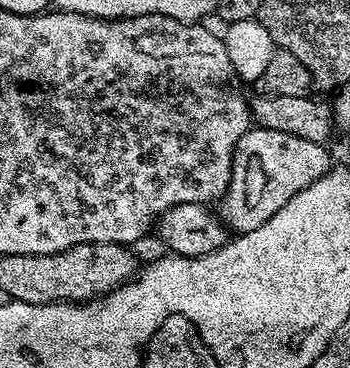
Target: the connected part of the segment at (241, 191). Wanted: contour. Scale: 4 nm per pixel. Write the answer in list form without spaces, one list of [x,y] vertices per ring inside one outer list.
[[[253,128],[238,140],[236,154],[232,157],[232,182],[228,185],[228,190],[222,199],[222,221],[229,231],[237,235],[246,232],[254,232],[254,228],[262,228],[282,208],[291,198],[298,196],[302,188],[314,184],[323,174],[328,173],[330,163],[325,147],[310,140],[302,139],[301,136],[292,135],[290,132],[265,130],[263,128]]]

